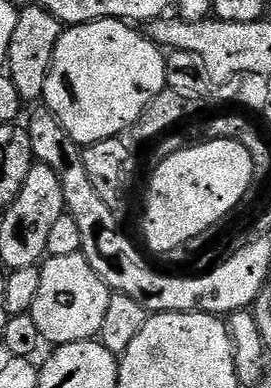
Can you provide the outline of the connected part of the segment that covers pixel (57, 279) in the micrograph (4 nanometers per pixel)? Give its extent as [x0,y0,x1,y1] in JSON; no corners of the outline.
[30,254,110,345]

